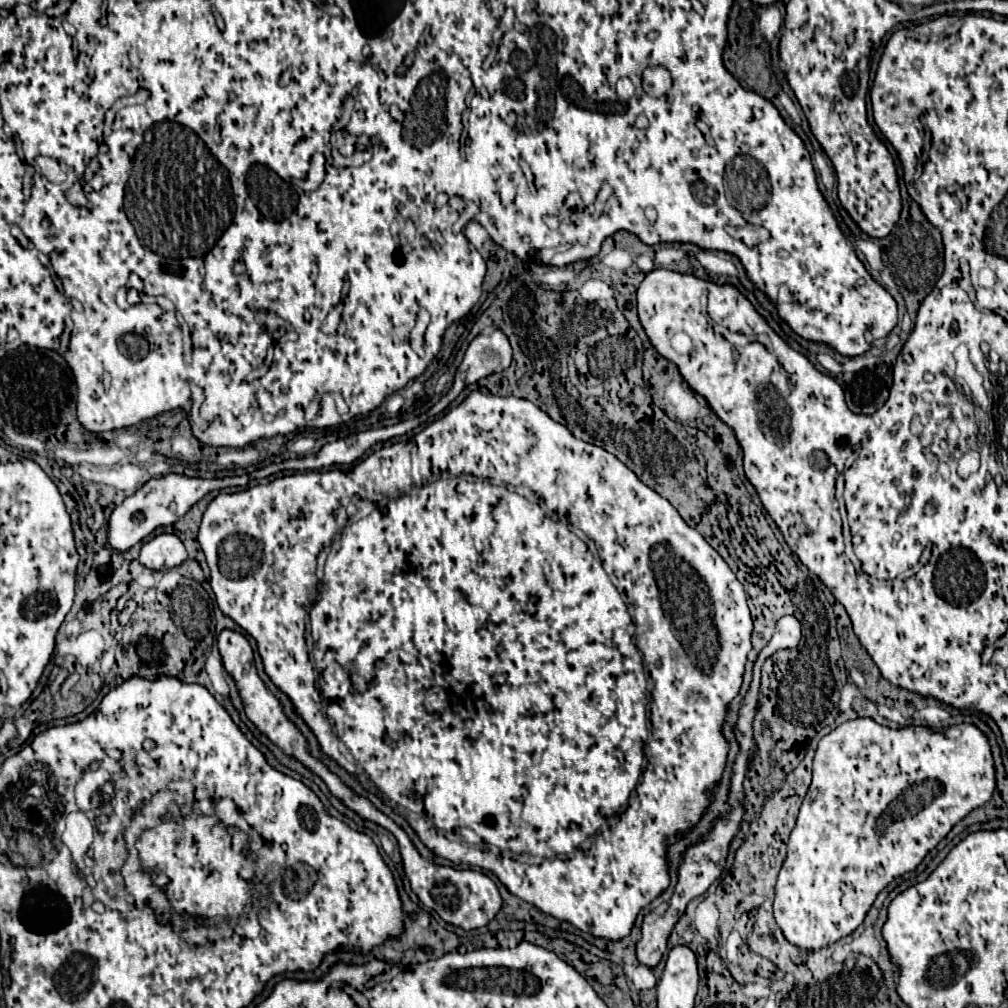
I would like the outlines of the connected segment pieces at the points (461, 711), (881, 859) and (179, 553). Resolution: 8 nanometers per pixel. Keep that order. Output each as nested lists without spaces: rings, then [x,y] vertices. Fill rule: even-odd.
[[[472,392],[472,394],[470,394],[470,396],[468,396],[468,398],[466,398],[466,400],[464,400],[464,402],[462,402],[462,404],[460,404],[460,406],[456,406],[456,408],[452,408],[452,410],[448,410],[448,412],[446,412],[446,414],[444,414],[444,416],[442,416],[442,418],[438,418],[438,420],[434,420],[434,422],[432,422],[432,424],[428,424],[428,426],[426,426],[426,428],[424,428],[424,430],[422,430],[422,432],[418,432],[418,434],[416,434],[416,436],[414,436],[414,438],[412,438],[412,440],[408,440],[408,442],[398,442],[398,444],[392,444],[392,446],[388,446],[388,448],[380,448],[380,450],[378,450],[378,452],[372,452],[372,454],[370,454],[370,456],[368,456],[368,458],[366,458],[366,460],[362,460],[362,462],[358,462],[358,466],[356,466],[356,468],[352,468],[352,470],[350,470],[350,472],[342,472],[342,470],[330,470],[330,472],[321,472],[321,471],[318,471],[318,470],[314,470],[314,471],[304,471],[304,472],[295,472],[295,473],[294,473],[294,474],[290,474],[290,476],[282,476],[282,478],[276,478],[276,480],[272,480],[272,482],[268,482],[268,484],[258,484],[258,486],[254,486],[254,488],[248,488],[248,490],[242,490],[242,492],[234,492],[234,494],[218,494],[218,496],[216,496],[216,498],[214,498],[214,500],[212,500],[212,502],[210,502],[210,504],[208,504],[208,508],[206,508],[206,512],[204,512],[204,516],[202,516],[202,524],[200,524],[200,532],[198,532],[198,542],[200,542],[200,546],[201,546],[201,548],[202,548],[202,550],[204,550],[204,554],[206,554],[206,562],[208,562],[208,566],[210,566],[210,572],[212,572],[212,578],[210,578],[210,584],[212,584],[212,590],[214,590],[214,594],[216,594],[216,602],[218,602],[218,606],[220,606],[220,608],[222,608],[222,612],[224,612],[224,614],[226,614],[226,616],[230,616],[230,618],[232,618],[232,620],[234,620],[234,622],[238,622],[238,624],[240,624],[240,626],[242,626],[242,629],[243,629],[243,630],[246,630],[246,632],[248,632],[248,634],[250,634],[250,636],[252,636],[252,638],[254,638],[254,640],[256,640],[256,642],[258,642],[258,650],[260,650],[260,656],[262,656],[262,662],[264,662],[264,670],[266,670],[266,674],[268,674],[268,676],[270,676],[270,680],[272,680],[272,682],[274,682],[274,684],[276,684],[276,686],[278,686],[278,688],[280,688],[280,690],[282,690],[282,692],[286,692],[286,694],[288,694],[288,696],[290,696],[290,700],[292,700],[292,702],[294,702],[294,706],[296,706],[296,710],[298,710],[298,712],[300,712],[300,714],[302,714],[302,718],[304,718],[304,720],[306,720],[306,724],[308,724],[308,727],[309,727],[309,728],[310,728],[310,730],[311,730],[311,731],[312,731],[312,732],[313,732],[313,734],[314,734],[314,735],[315,735],[315,736],[316,736],[316,738],[317,738],[317,740],[318,740],[318,742],[319,742],[319,745],[320,745],[320,747],[321,747],[321,749],[322,749],[322,748],[324,748],[324,736],[332,736],[332,734],[335,734],[335,732],[334,732],[334,728],[336,728],[336,732],[338,732],[338,736],[340,736],[340,744],[338,744],[338,750],[339,750],[339,747],[340,747],[340,746],[341,746],[341,744],[346,744],[346,746],[348,746],[348,748],[350,748],[350,752],[352,752],[352,756],[354,756],[354,758],[356,758],[356,760],[358,760],[358,762],[360,762],[360,766],[362,766],[362,768],[364,768],[364,770],[366,770],[366,773],[365,773],[365,772],[364,772],[364,770],[363,770],[363,769],[362,769],[362,768],[361,768],[361,767],[360,767],[360,766],[359,766],[359,765],[357,765],[357,764],[356,764],[356,763],[355,763],[355,762],[353,762],[353,761],[350,761],[350,760],[351,760],[351,757],[346,757],[346,756],[344,756],[344,758],[346,758],[346,760],[348,760],[348,762],[352,762],[352,764],[354,764],[354,766],[356,766],[356,772],[352,772],[352,773],[351,773],[351,774],[353,774],[353,775],[354,775],[354,776],[355,776],[355,777],[356,777],[356,779],[357,779],[357,780],[358,780],[358,781],[359,781],[359,783],[360,783],[360,784],[361,784],[361,785],[362,785],[362,786],[363,786],[363,787],[364,787],[364,788],[365,788],[365,789],[366,789],[366,790],[367,790],[367,791],[369,791],[369,790],[368,790],[368,789],[369,789],[369,787],[371,787],[371,784],[368,784],[368,783],[367,783],[367,787],[365,787],[365,782],[364,782],[364,780],[363,780],[363,779],[362,779],[362,778],[361,778],[361,776],[362,776],[362,775],[367,775],[367,774],[368,774],[368,776],[370,776],[370,780],[372,780],[372,782],[374,782],[374,784],[376,784],[376,786],[378,786],[378,788],[380,788],[380,790],[382,790],[382,794],[386,794],[386,796],[388,796],[388,798],[390,798],[390,800],[392,800],[392,802],[394,802],[394,804],[398,804],[398,806],[404,806],[404,808],[398,808],[398,806],[396,806],[396,808],[394,808],[394,810],[398,810],[398,814],[400,814],[400,816],[402,816],[402,818],[406,818],[406,820],[408,820],[408,824],[410,824],[410,826],[412,826],[412,828],[414,828],[414,830],[416,830],[416,834],[418,834],[418,836],[420,836],[420,840],[422,840],[422,842],[424,842],[424,844],[426,844],[426,846],[428,846],[428,848],[430,848],[430,850],[434,850],[434,854],[440,854],[440,856],[444,856],[444,858],[448,858],[448,860],[452,860],[452,862],[456,862],[456,864],[458,864],[458,862],[464,862],[464,864],[470,864],[470,866],[478,866],[478,868],[484,868],[484,870],[490,870],[490,872],[492,872],[492,874],[496,874],[496,876],[498,876],[498,880],[500,880],[500,882],[502,882],[502,884],[504,884],[504,886],[506,886],[506,888],[508,888],[508,890],[510,890],[510,892],[512,892],[512,894],[514,894],[514,896],[518,896],[518,898],[522,898],[522,900],[526,900],[526,902],[530,902],[530,904],[534,904],[534,906],[536,906],[536,908],[540,908],[540,910],[542,910],[542,912],[546,912],[546,914],[550,914],[550,916],[554,916],[554,918],[560,918],[560,920],[566,920],[566,922],[570,922],[570,924],[574,924],[574,926],[576,926],[576,928],[578,928],[578,930],[582,930],[582,932],[590,932],[590,934],[594,934],[594,936],[598,936],[598,938],[606,938],[606,940],[620,940],[620,938],[624,938],[624,936],[628,936],[628,934],[630,934],[630,930],[632,930],[632,926],[634,926],[634,920],[636,920],[636,916],[638,916],[638,912],[640,912],[640,908],[644,908],[644,906],[646,906],[646,904],[650,904],[650,902],[652,902],[652,900],[654,900],[654,898],[658,898],[658,896],[660,896],[660,894],[662,894],[662,892],[664,892],[664,890],[666,890],[666,888],[668,888],[668,884],[670,884],[670,878],[668,878],[668,866],[666,866],[666,844],[670,844],[670,842],[674,842],[674,840],[676,840],[676,838],[678,838],[678,836],[680,836],[680,834],[684,834],[684,832],[686,832],[686,828],[690,828],[690,826],[694,826],[694,824],[696,824],[696,822],[698,822],[698,820],[700,820],[700,816],[702,816],[702,814],[704,814],[704,810],[706,810],[706,806],[708,806],[708,804],[710,804],[710,788],[712,788],[712,784],[716,784],[716,782],[718,782],[718,780],[720,780],[720,776],[722,776],[722,770],[724,770],[724,762],[726,762],[726,752],[724,752],[724,750],[728,750],[728,746],[726,746],[726,740],[724,740],[724,736],[722,736],[722,732],[720,732],[720,730],[722,730],[722,722],[724,722],[724,718],[726,718],[726,708],[728,708],[728,702],[730,702],[730,700],[732,700],[732,698],[734,698],[734,696],[736,696],[736,694],[738,694],[738,688],[740,688],[740,684],[742,684],[742,674],[744,674],[744,664],[746,664],[746,656],[748,656],[748,652],[750,652],[750,650],[752,650],[752,644],[750,644],[750,636],[752,636],[752,618],[750,618],[750,610],[748,610],[748,606],[746,606],[746,592],[744,592],[744,588],[742,588],[742,584],[740,584],[740,582],[738,582],[738,580],[736,580],[736,576],[734,576],[734,572],[732,572],[732,570],[730,570],[730,568],[728,568],[728,564],[726,564],[726,562],[724,562],[724,560],[722,560],[722,556],[720,556],[720,554],[718,554],[718,552],[716,552],[716,550],[714,550],[714,548],[712,548],[712,546],[710,546],[710,544],[708,544],[708,542],[706,542],[706,540],[704,540],[704,538],[702,538],[702,536],[700,536],[700,532],[696,532],[696,530],[694,530],[694,528],[690,528],[690,526],[688,526],[688,524],[686,524],[686,522],[684,522],[684,520],[682,520],[682,516],[680,516],[680,514],[678,514],[678,510],[676,510],[676,508],[674,508],[674,506],[672,506],[672,504],[670,504],[670,502],[668,502],[668,500],[666,500],[666,498],[662,498],[662,496],[660,496],[660,494],[658,494],[658,492],[654,492],[654,490],[652,490],[652,488],[648,488],[648,486],[646,486],[646,484],[644,484],[644,482],[640,482],[640,480],[638,480],[638,476],[636,476],[636,474],[634,474],[634,472],[632,472],[632,470],[630,470],[630,468],[628,468],[628,466],[624,466],[624,464],[622,464],[622,462],[620,462],[620,460],[618,460],[618,458],[616,458],[616,456],[614,456],[614,454],[610,454],[610,452],[606,452],[606,450],[604,450],[604,448],[598,448],[598,446],[594,446],[594,444],[588,444],[588,442],[584,442],[584,440],[578,440],[578,438],[574,438],[574,434],[572,434],[572,432],[570,432],[570,430],[568,430],[568,428],[566,428],[566,426],[562,426],[562,424],[560,424],[560,422],[554,422],[554,420],[552,420],[552,418],[550,418],[550,416],[548,416],[548,414],[546,414],[546,412],[544,412],[544,410],[540,410],[540,408],[538,408],[538,406],[536,406],[536,404],[532,404],[532,402],[530,402],[530,400],[524,400],[524,398],[516,398],[516,396],[504,396],[504,398],[502,398],[502,396],[488,396],[488,394],[482,394],[482,392]],[[522,484],[524,484],[524,488],[528,488],[528,490],[532,490],[532,492],[534,492],[534,494],[536,494],[536,496],[538,496],[538,502],[536,502],[536,504],[538,504],[538,506],[540,506],[540,502],[544,502],[544,506],[546,506],[546,508],[548,508],[548,512],[546,512],[546,514],[548,514],[548,516],[550,516],[550,518],[548,518],[548,516],[546,516],[546,514],[544,514],[544,512],[542,512],[542,510],[540,510],[540,508],[536,508],[536,504],[534,504],[534,502],[532,502],[532,504],[528,504],[528,500],[526,500],[526,498],[524,498],[524,496],[516,496],[516,494],[514,494],[514,490],[516,490],[516,486],[522,486]],[[352,494],[358,494],[358,496],[364,496],[364,498],[366,498],[366,500],[365,500],[365,501],[362,501],[362,502],[361,502],[361,503],[360,503],[360,504],[359,504],[359,506],[358,506],[358,511],[359,511],[359,512],[358,512],[358,514],[357,514],[357,516],[356,516],[356,517],[355,517],[355,518],[357,518],[357,519],[359,519],[359,518],[362,518],[362,517],[365,517],[365,516],[366,516],[366,518],[362,518],[362,520],[358,520],[358,522],[352,522],[352,524],[350,524],[350,526],[346,526],[346,528],[344,528],[344,527],[345,527],[345,525],[346,525],[346,523],[347,523],[347,521],[348,521],[348,520],[349,520],[349,518],[350,518],[350,515],[349,515],[349,514],[348,514],[348,513],[347,513],[347,512],[346,512],[346,511],[345,511],[345,509],[344,509],[344,508],[340,508],[340,506],[342,506],[342,504],[348,504],[348,502],[344,502],[344,500],[348,500],[348,496],[352,496]],[[604,494],[616,494],[616,502],[614,502],[614,516],[612,516],[612,506],[610,506],[610,508],[608,508],[608,502],[606,502],[606,500],[604,500]],[[382,498],[390,498],[390,500],[388,500],[388,506],[386,506],[386,508],[384,508],[384,510],[374,510],[374,508],[375,508],[375,504],[374,504],[374,503],[372,503],[372,502],[378,502],[378,500],[382,500]],[[570,528],[574,528],[574,530],[580,530],[580,532],[584,532],[584,534],[586,534],[586,538],[590,538],[590,540],[592,540],[592,542],[594,542],[594,544],[596,544],[596,550],[598,550],[598,556],[600,556],[600,560],[604,560],[604,562],[612,562],[612,564],[606,564],[606,566],[612,566],[612,572],[614,572],[614,576],[616,576],[616,580],[620,580],[620,582],[614,582],[614,584],[616,584],[616,586],[618,586],[618,590],[620,590],[620,594],[622,594],[622,598],[624,598],[624,600],[620,600],[620,594],[618,594],[618,592],[616,592],[616,588],[614,588],[614,586],[612,586],[612,582],[610,582],[610,580],[608,580],[608,574],[606,574],[606,572],[604,572],[604,568],[600,568],[600,560],[598,560],[598,558],[594,558],[594,556],[592,556],[592,552],[590,552],[590,550],[588,550],[588,546],[586,546],[586,544],[584,544],[584,542],[582,542],[582,540],[580,540],[580,538],[578,538],[578,536],[576,536],[576,534],[574,534],[574,532],[568,532],[568,530],[570,530]],[[331,543],[332,543],[332,546],[330,546],[330,554],[328,554],[328,560],[326,560],[326,558],[327,558],[327,553],[326,553],[326,551],[324,551],[324,548],[326,548],[326,546],[328,546],[328,544],[331,544]],[[309,621],[310,621],[310,624],[311,624],[311,636],[312,636],[312,638],[314,638],[314,665],[315,665],[315,667],[316,667],[316,668],[318,668],[318,672],[320,672],[320,692],[322,692],[322,696],[324,696],[324,698],[326,698],[326,700],[328,700],[328,716],[326,716],[326,714],[324,714],[324,712],[322,712],[322,704],[320,704],[320,700],[322,700],[322,698],[320,698],[320,692],[318,692],[318,688],[316,688],[316,674],[314,674],[314,668],[312,668],[312,662],[310,662],[310,656],[308,656],[308,648],[306,648],[306,626],[307,626],[307,630],[308,630],[308,632],[310,632],[310,627],[309,627]],[[642,638],[644,638],[644,664],[642,664],[642,656],[640,656],[640,652],[642,652],[642,646],[640,646],[640,644],[642,644]],[[644,666],[646,666],[646,670],[648,670],[648,674],[650,674],[650,678],[652,678],[652,682],[654,682],[654,688],[652,688],[652,692],[648,692],[648,696],[650,696],[650,724],[652,724],[652,736],[650,736],[650,738],[648,738],[648,726],[646,726],[646,710],[644,710],[644,708],[646,708],[646,704],[648,704],[648,696],[646,696],[646,672],[644,672]],[[634,788],[636,788],[636,798],[632,798],[632,800],[630,800],[630,806],[632,806],[632,808],[636,808],[636,810],[630,810],[630,808],[628,808],[628,810],[626,810],[626,812],[622,812],[622,810],[624,810],[624,808],[626,808],[626,806],[628,806],[628,798],[630,798],[630,794],[632,794],[632,792],[634,792]],[[602,824],[608,824],[608,830],[604,830],[604,832],[600,832],[600,834],[596,834],[596,836],[594,836],[594,838],[592,838],[592,842],[590,842],[590,848],[588,848],[588,850],[586,850],[586,848],[584,848],[584,850],[580,850],[580,852],[576,852],[576,850],[578,850],[578,846],[580,846],[580,844],[582,844],[582,842],[584,842],[584,840],[586,840],[586,838],[588,838],[588,836],[592,836],[592,834],[594,834],[594,832],[596,832],[596,830],[598,830],[598,828],[600,828],[600,826],[602,826]],[[482,842],[486,842],[486,844],[488,844],[488,846],[490,846],[490,850],[488,850],[488,848],[486,848],[486,846],[484,846],[484,848],[480,848],[480,846],[478,846],[478,844],[482,844]],[[512,852],[514,852],[514,854],[532,854],[532,856],[540,856],[540,858],[546,858],[546,860],[542,860],[542,862],[540,862],[540,864],[534,864],[534,862],[532,862],[532,864],[530,864],[530,862],[522,862],[522,860],[520,860],[520,856],[514,856],[514,854],[512,854]]]
[[[856,718],[856,720],[848,720],[844,724],[840,724],[838,728],[834,728],[830,734],[826,734],[820,742],[813,759],[812,781],[808,794],[800,806],[800,814],[796,818],[796,826],[790,832],[790,840],[788,840],[788,852],[786,852],[786,860],[782,864],[782,870],[778,874],[778,882],[776,882],[776,898],[774,898],[774,918],[776,924],[780,926],[784,938],[794,944],[796,948],[806,948],[806,950],[820,950],[826,948],[830,944],[834,944],[836,940],[852,934],[862,922],[866,912],[870,910],[872,902],[876,900],[878,892],[882,888],[886,888],[896,876],[902,876],[904,872],[912,872],[922,858],[942,840],[946,838],[946,834],[952,830],[952,826],[956,822],[960,822],[968,812],[972,812],[974,808],[984,806],[994,790],[996,790],[996,770],[994,770],[994,758],[992,758],[992,750],[988,744],[988,738],[982,730],[978,730],[972,724],[958,724],[958,736],[956,740],[948,738],[944,732],[940,730],[932,730],[928,726],[908,726],[908,728],[888,728],[882,726],[878,722],[874,722],[872,718]],[[886,808],[918,808],[918,812],[906,812],[904,818],[880,828],[878,826],[878,818],[882,816],[882,812]]]
[[[158,534],[140,550],[140,562],[150,570],[180,566],[188,558],[182,540],[176,534]]]

